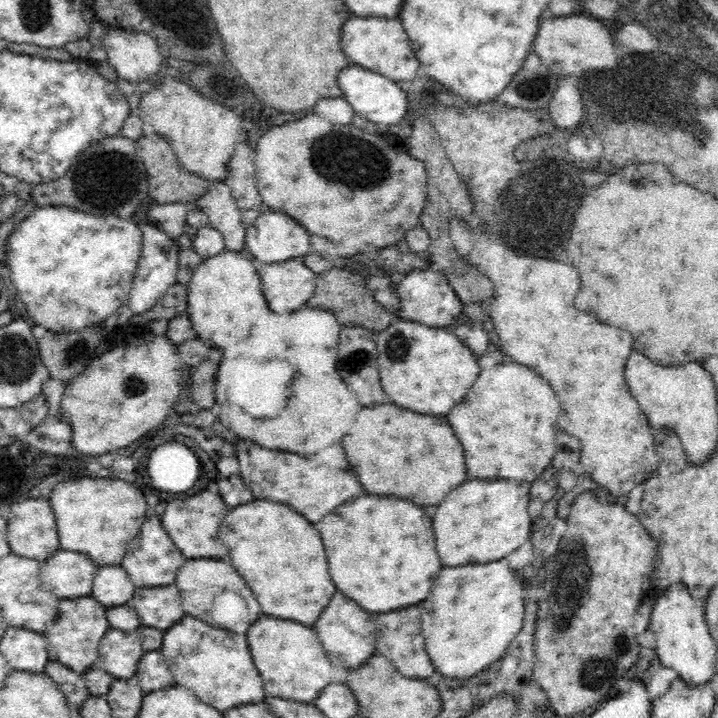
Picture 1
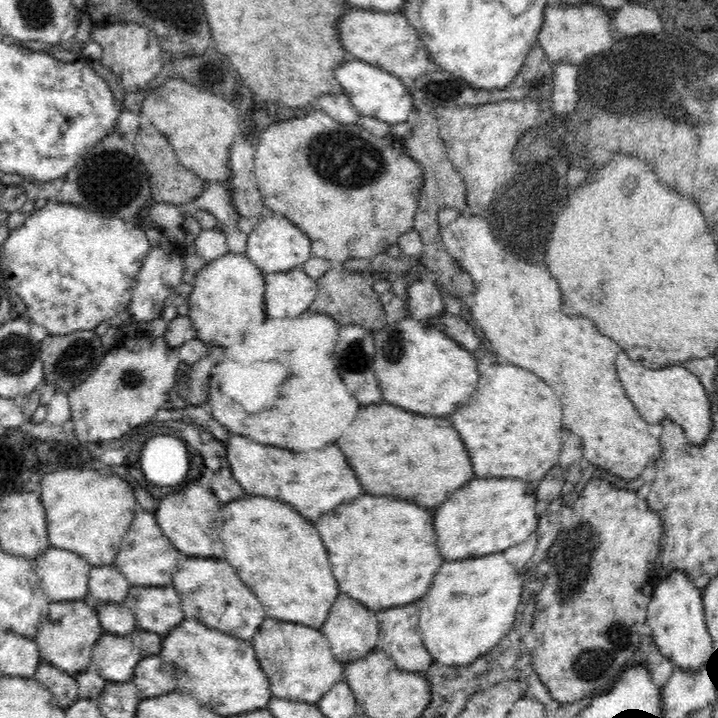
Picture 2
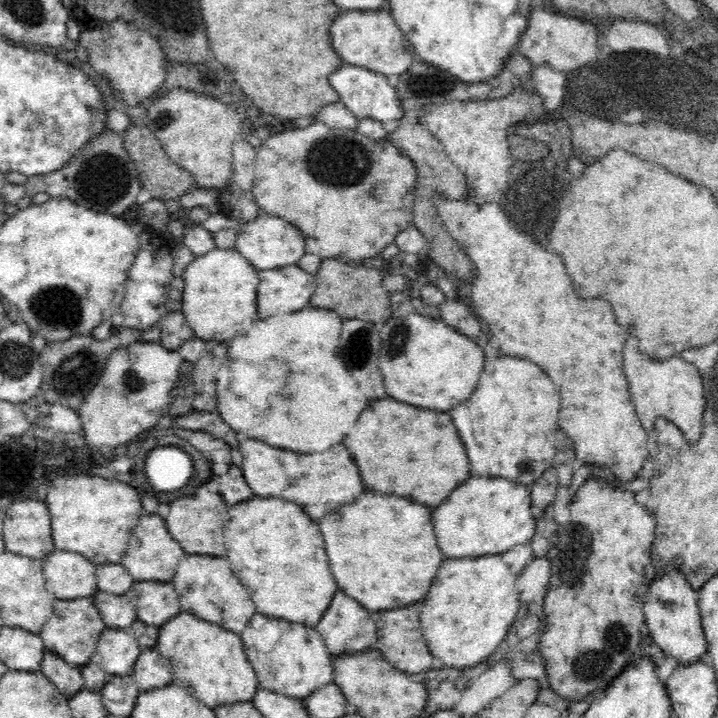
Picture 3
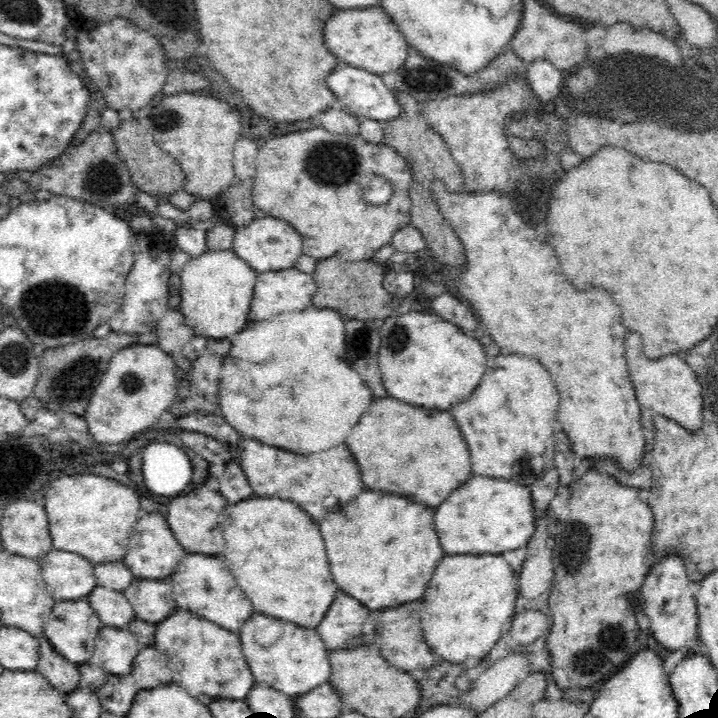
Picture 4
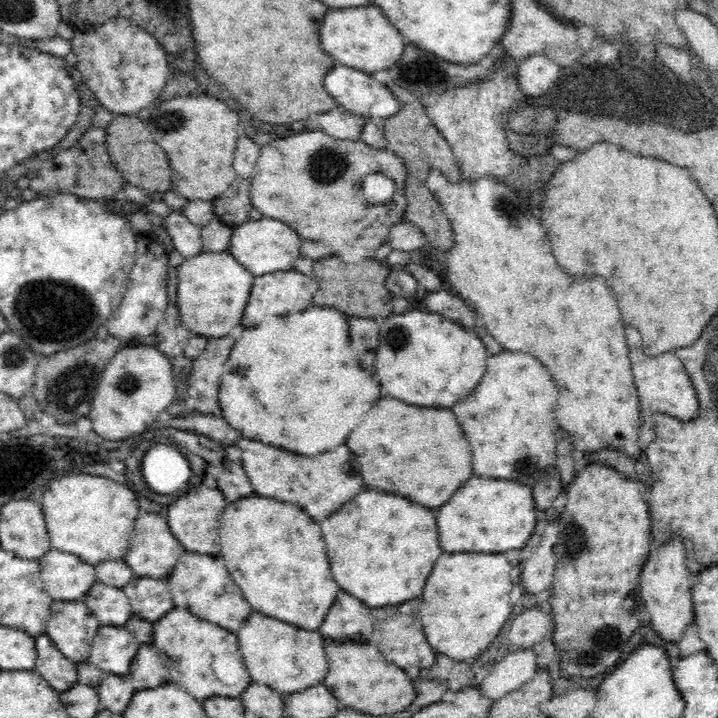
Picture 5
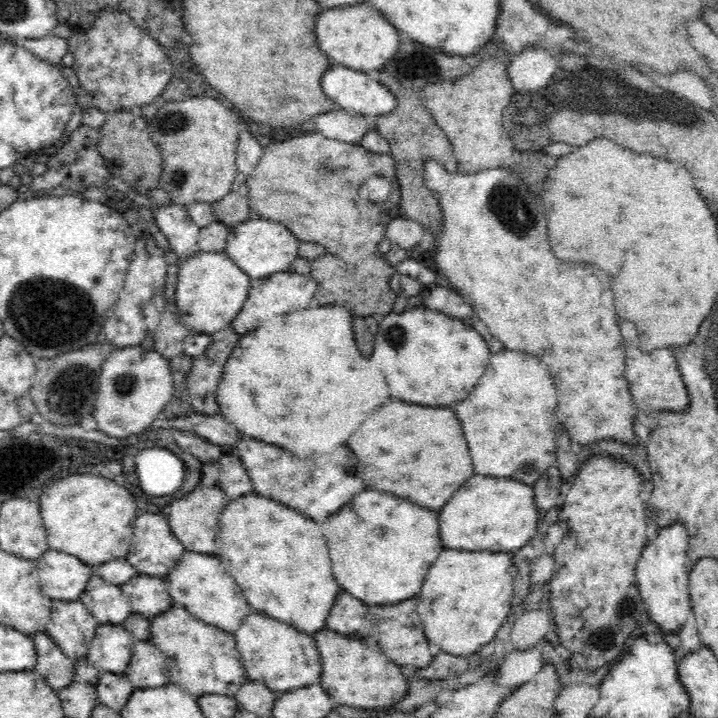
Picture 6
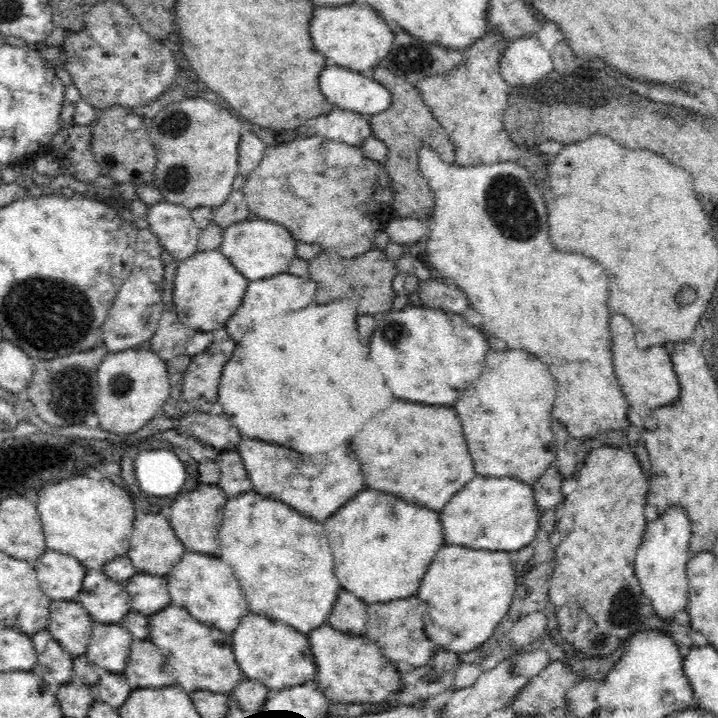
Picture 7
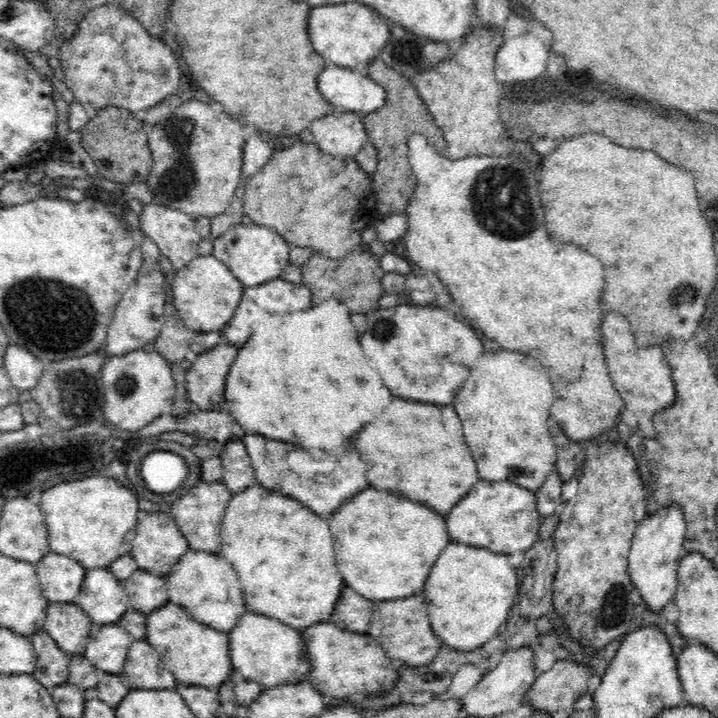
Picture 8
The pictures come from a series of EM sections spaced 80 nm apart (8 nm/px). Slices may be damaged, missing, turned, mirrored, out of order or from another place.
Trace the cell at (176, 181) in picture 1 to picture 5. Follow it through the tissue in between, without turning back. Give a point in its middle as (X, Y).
(145, 165)

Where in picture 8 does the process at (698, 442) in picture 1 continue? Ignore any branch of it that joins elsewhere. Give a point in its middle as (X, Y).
(644, 378)

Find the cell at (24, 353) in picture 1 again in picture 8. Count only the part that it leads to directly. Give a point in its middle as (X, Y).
(24, 370)

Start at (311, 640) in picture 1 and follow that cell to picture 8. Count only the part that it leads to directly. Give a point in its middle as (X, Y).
(263, 650)

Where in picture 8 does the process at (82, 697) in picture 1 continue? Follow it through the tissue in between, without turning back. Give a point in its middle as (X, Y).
(53, 665)

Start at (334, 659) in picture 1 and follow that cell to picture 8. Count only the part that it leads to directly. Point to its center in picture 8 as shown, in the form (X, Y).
(353, 611)

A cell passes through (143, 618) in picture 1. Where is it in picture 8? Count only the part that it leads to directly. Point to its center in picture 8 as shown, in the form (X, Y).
(148, 592)

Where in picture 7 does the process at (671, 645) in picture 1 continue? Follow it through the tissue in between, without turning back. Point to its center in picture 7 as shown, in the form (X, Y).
(662, 560)

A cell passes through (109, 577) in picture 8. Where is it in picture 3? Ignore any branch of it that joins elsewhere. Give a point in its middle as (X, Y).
(116, 611)

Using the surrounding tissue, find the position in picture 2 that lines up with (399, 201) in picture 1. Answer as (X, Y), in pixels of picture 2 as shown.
(399, 203)

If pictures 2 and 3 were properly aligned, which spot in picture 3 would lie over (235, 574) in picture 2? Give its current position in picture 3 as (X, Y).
(234, 572)

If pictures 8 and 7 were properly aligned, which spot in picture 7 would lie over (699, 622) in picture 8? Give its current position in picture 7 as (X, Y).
(710, 618)

